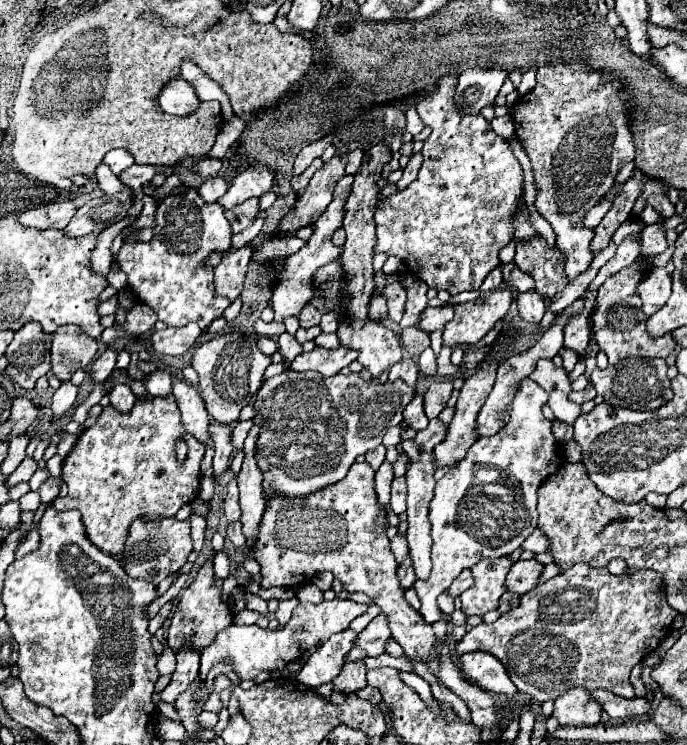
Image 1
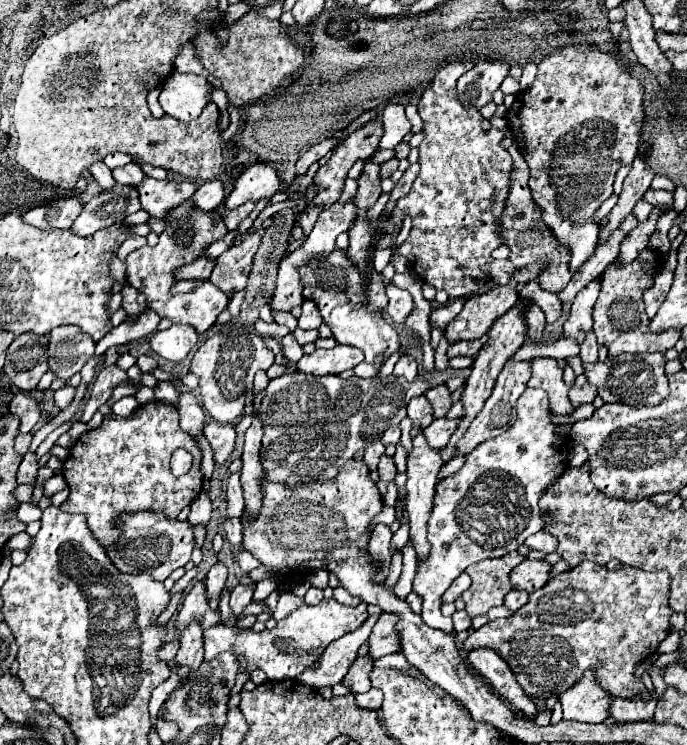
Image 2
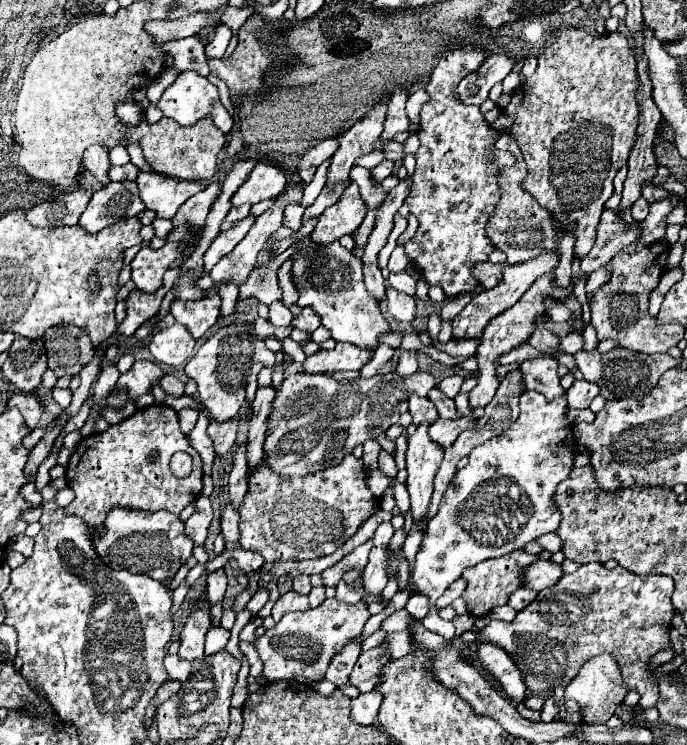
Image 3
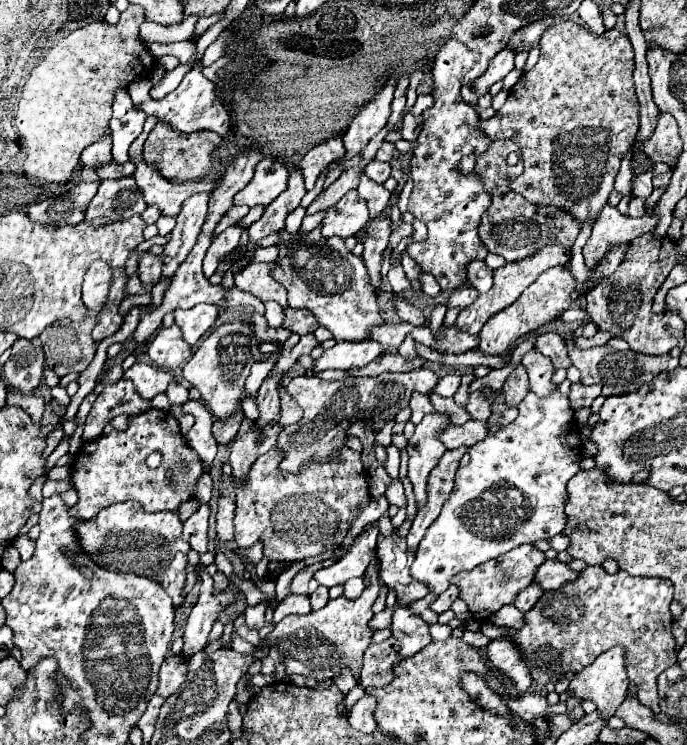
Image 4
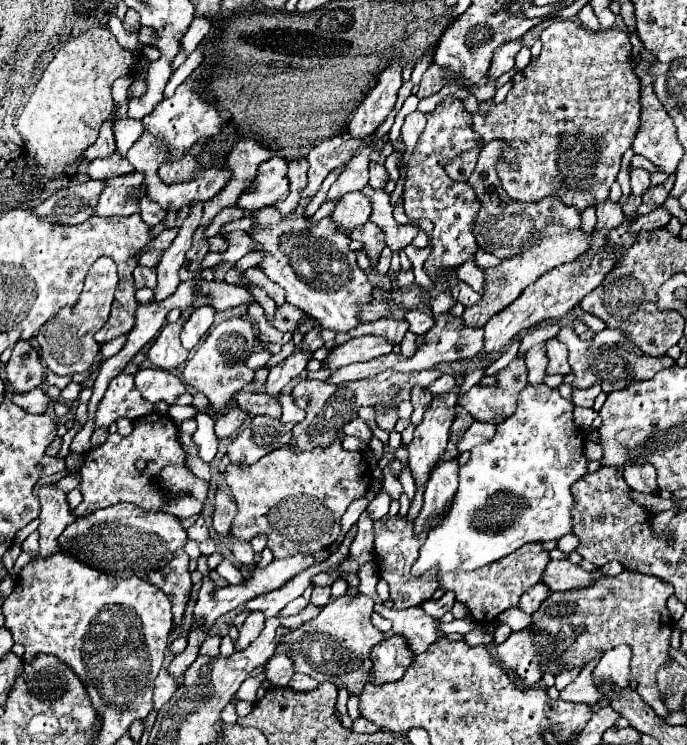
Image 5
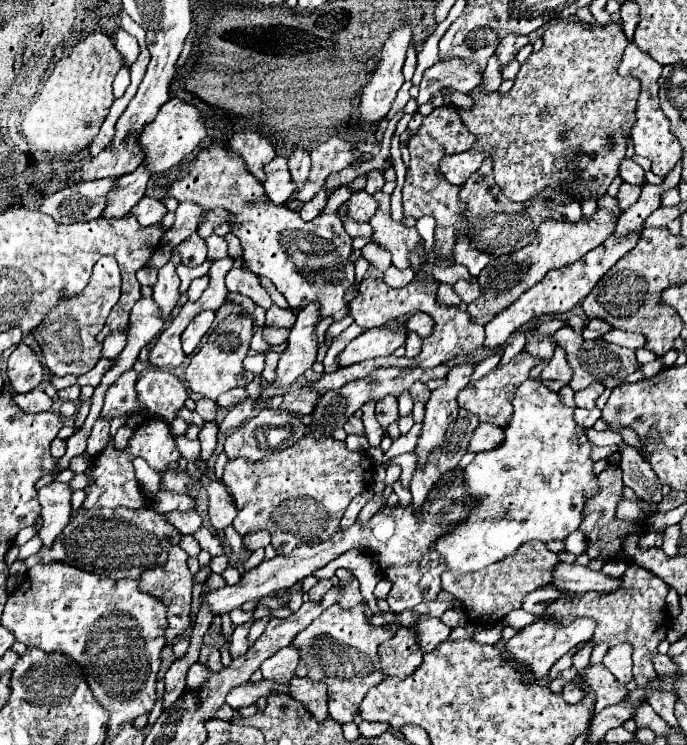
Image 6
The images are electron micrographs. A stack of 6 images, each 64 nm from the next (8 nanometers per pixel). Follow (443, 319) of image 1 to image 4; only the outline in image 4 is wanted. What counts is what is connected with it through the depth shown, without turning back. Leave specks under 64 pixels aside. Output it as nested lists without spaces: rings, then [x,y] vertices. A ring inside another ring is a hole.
[[[460,288],[460,290],[456,290],[456,292],[450,294],[446,308],[448,308],[448,310],[450,310],[450,308],[462,310],[464,306],[472,304],[472,302],[476,300],[476,296],[478,296],[478,290],[474,290],[474,288]]]

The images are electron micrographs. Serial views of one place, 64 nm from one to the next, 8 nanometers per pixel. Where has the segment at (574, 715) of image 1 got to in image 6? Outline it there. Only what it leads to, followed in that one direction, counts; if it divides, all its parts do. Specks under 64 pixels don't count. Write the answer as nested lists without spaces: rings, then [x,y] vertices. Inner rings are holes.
[[[630,644],[612,646],[606,652],[602,664],[616,676],[618,682],[628,684],[632,680],[632,646]]]

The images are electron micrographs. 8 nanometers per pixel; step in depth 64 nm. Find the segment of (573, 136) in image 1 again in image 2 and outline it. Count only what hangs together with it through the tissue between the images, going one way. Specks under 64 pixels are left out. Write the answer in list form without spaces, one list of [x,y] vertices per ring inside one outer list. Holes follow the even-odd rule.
[[[578,36],[574,38],[570,44],[566,44],[562,50],[558,52],[552,52],[548,56],[544,56],[540,62],[538,62],[538,74],[536,74],[536,80],[534,84],[524,90],[524,92],[518,92],[516,94],[516,100],[512,104],[512,108],[508,110],[506,118],[510,122],[510,128],[512,128],[512,134],[520,146],[520,152],[524,156],[524,160],[528,162],[530,166],[530,180],[528,180],[528,186],[532,190],[532,198],[536,202],[536,206],[544,212],[544,222],[548,224],[548,228],[552,230],[552,234],[560,240],[560,244],[568,246],[570,248],[570,254],[572,254],[572,260],[570,260],[570,272],[576,274],[582,264],[588,260],[588,256],[594,254],[594,248],[596,248],[596,240],[598,240],[598,224],[592,222],[592,214],[596,212],[596,208],[612,194],[612,184],[614,184],[614,176],[618,172],[620,166],[624,164],[632,164],[632,160],[636,158],[636,152],[638,152],[638,134],[640,134],[640,126],[642,126],[642,120],[644,120],[644,112],[642,112],[642,86],[638,80],[634,80],[628,72],[626,72],[626,66],[612,58],[610,54],[604,54],[604,52],[598,52],[598,50],[592,50],[588,40]]]

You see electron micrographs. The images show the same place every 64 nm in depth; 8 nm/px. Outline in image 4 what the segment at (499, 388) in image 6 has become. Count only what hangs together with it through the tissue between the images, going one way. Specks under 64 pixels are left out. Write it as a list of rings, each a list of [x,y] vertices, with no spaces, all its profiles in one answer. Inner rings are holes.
[[[518,366],[510,376],[508,376],[508,380],[506,380],[506,384],[504,384],[504,388],[502,388],[502,392],[506,394],[506,402],[510,404],[510,406],[516,406],[516,404],[520,404],[520,400],[524,398],[524,394],[528,394],[528,376],[526,376],[526,372],[524,372],[524,368],[522,366]],[[472,392],[470,400],[466,404],[466,410],[476,420],[488,420],[488,416],[490,416],[490,404],[492,404],[492,400],[484,400],[480,396],[480,392]]]

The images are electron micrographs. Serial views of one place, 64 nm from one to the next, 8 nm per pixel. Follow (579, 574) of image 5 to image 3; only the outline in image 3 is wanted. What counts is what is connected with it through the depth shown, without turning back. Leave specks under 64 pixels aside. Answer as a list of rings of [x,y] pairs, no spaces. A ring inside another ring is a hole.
[[[536,560],[536,564],[530,564],[524,568],[524,586],[530,590],[544,590],[554,586],[562,576],[560,564],[554,564],[550,560]]]

